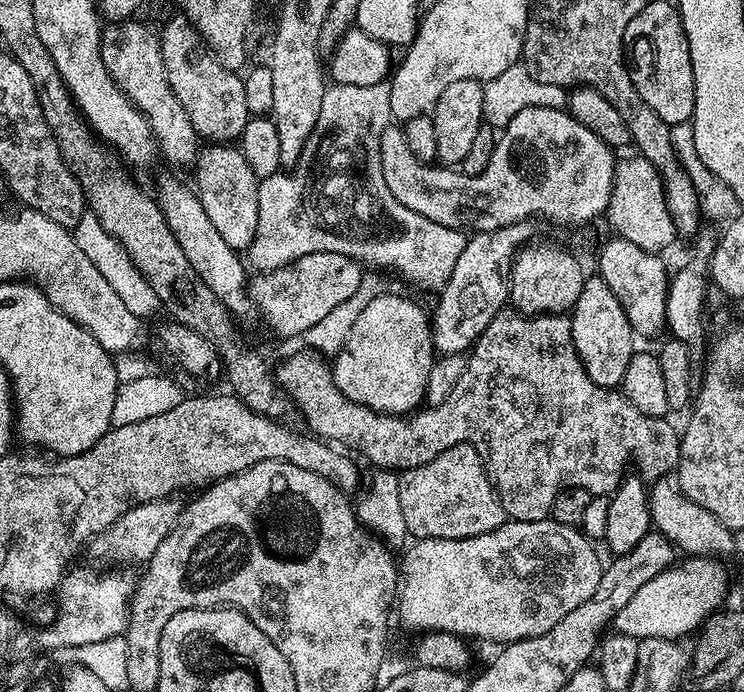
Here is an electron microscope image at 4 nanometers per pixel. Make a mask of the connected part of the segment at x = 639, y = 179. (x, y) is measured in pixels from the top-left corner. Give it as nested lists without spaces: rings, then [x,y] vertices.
[[[632,154],[629,160],[617,159],[606,220],[617,224],[615,235],[619,239],[634,242],[634,246],[642,246],[647,252],[660,254],[665,251],[663,248],[677,243],[676,227],[664,197],[664,182],[659,170],[645,156]]]

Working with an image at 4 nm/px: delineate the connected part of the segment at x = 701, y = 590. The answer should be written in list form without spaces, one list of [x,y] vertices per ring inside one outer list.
[[[690,556],[683,560],[644,583],[626,606],[615,613],[612,619],[615,631],[639,640],[666,638],[677,641],[692,630],[697,631],[723,605],[728,586],[723,563],[703,556]]]

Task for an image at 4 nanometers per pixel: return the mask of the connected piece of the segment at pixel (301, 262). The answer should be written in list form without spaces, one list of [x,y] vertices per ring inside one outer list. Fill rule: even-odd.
[[[315,251],[314,254],[303,255],[286,267],[257,273],[257,277],[249,281],[248,298],[276,335],[282,338],[301,337],[332,312],[333,308],[352,297],[363,275],[360,262],[350,259],[348,255],[336,251]]]

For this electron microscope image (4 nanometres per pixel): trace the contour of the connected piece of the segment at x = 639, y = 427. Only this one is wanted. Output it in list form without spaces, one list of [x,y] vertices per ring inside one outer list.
[[[505,310],[499,312],[496,317],[488,323],[486,330],[476,339],[476,343],[470,348],[466,356],[466,363],[462,370],[462,378],[450,390],[446,402],[442,402],[436,408],[425,407],[423,410],[416,410],[407,418],[401,418],[399,415],[383,415],[375,412],[374,409],[366,407],[364,404],[355,404],[350,402],[334,382],[332,377],[332,364],[329,363],[323,355],[317,351],[305,350],[306,352],[296,352],[289,360],[284,360],[280,364],[280,369],[275,369],[274,375],[276,383],[280,386],[280,391],[288,397],[289,401],[298,411],[304,415],[304,420],[308,423],[307,431],[311,435],[331,442],[336,446],[343,446],[353,453],[361,452],[366,459],[377,469],[407,470],[426,466],[426,462],[434,462],[438,454],[442,454],[448,448],[456,444],[469,444],[478,450],[478,454],[484,463],[486,474],[490,478],[492,488],[498,494],[502,502],[502,510],[505,517],[510,520],[521,520],[522,522],[534,522],[535,520],[546,520],[552,515],[554,498],[567,488],[584,488],[590,495],[608,496],[615,492],[617,484],[620,483],[625,475],[624,463],[633,456],[640,463],[639,471],[642,473],[645,481],[652,482],[665,479],[669,474],[675,473],[676,467],[672,465],[672,448],[680,448],[681,433],[678,428],[671,424],[671,419],[663,416],[647,416],[633,406],[627,398],[624,397],[623,391],[603,388],[594,383],[590,374],[586,374],[584,364],[580,360],[580,355],[576,352],[574,338],[572,337],[572,317],[568,314],[549,314],[547,316],[524,316],[521,312],[515,310]]]

